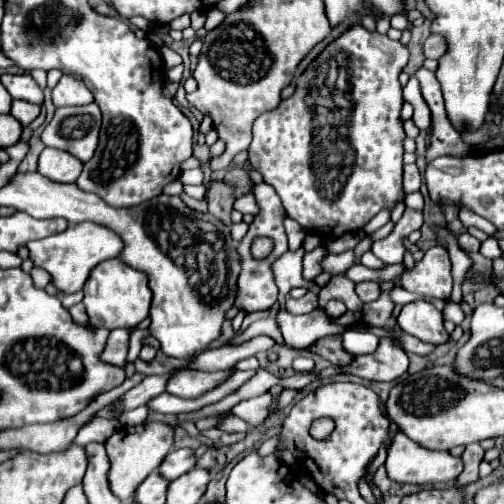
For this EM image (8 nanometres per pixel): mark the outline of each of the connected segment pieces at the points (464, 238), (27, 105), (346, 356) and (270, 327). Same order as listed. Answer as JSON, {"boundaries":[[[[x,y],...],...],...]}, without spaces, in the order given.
{"boundaries":[[[[467,232],[457,238],[457,244],[459,244],[461,250],[467,250],[467,252],[477,252],[479,250],[479,242],[473,236],[469,236]]],[[[13,100],[13,104],[11,104],[11,116],[17,118],[23,126],[29,126],[39,114],[41,114],[41,106],[33,106],[31,102]]],[[[325,336],[325,338],[319,338],[311,346],[307,346],[305,350],[311,352],[311,354],[321,356],[325,360],[329,360],[331,364],[335,364],[339,368],[341,366],[349,366],[355,360],[355,356],[343,348],[341,336]]],[[[267,316],[267,318],[263,318],[263,320],[253,322],[245,332],[237,334],[231,342],[243,342],[243,340],[249,340],[249,338],[259,336],[259,334],[265,334],[265,336],[273,338],[277,346],[285,346],[285,340],[283,340],[283,336],[281,336],[279,324],[277,324],[277,320],[275,320],[275,318],[271,318],[271,316]]]]}

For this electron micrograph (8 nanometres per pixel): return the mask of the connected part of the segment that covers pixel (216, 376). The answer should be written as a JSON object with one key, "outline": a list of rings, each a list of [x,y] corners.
{"outline":[[[177,368],[173,370],[171,378],[167,380],[165,392],[175,394],[179,398],[197,398],[221,382],[229,378],[229,372],[199,372],[191,368]]]}

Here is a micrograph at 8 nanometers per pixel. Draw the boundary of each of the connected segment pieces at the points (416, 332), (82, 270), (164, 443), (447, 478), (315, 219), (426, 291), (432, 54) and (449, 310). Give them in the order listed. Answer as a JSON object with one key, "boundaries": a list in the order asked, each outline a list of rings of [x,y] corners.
{"boundaries":[[[[415,300],[411,304],[405,304],[397,318],[397,324],[401,326],[401,330],[423,342],[443,344],[449,338],[443,328],[441,312],[427,300]]],[[[81,222],[67,228],[61,234],[49,236],[45,240],[34,240],[27,243],[29,256],[35,266],[45,268],[53,276],[53,286],[65,294],[79,292],[89,278],[89,272],[103,260],[117,258],[123,250],[121,238],[107,226],[95,222]]],[[[153,422],[153,424],[141,424],[137,428],[121,428],[117,430],[107,442],[105,442],[105,450],[111,462],[107,480],[109,480],[109,488],[113,490],[113,494],[117,498],[121,498],[123,502],[133,498],[133,490],[151,474],[157,470],[157,466],[163,462],[163,458],[167,456],[167,452],[173,446],[173,428]]],[[[397,432],[397,436],[393,438],[393,444],[387,450],[385,468],[387,468],[387,476],[401,484],[437,484],[437,482],[453,482],[461,474],[463,462],[461,462],[461,458],[455,458],[449,452],[425,450],[425,448],[417,446],[405,434]]],[[[353,24],[339,38],[335,38],[329,46],[325,46],[325,50],[305,68],[305,72],[297,78],[297,86],[295,86],[295,92],[291,98],[281,100],[281,104],[275,110],[261,114],[253,122],[253,142],[249,146],[249,162],[263,176],[263,180],[275,188],[275,192],[279,194],[279,198],[283,202],[287,216],[297,220],[305,230],[327,232],[323,236],[341,236],[343,232],[353,232],[357,228],[363,228],[381,208],[393,208],[393,204],[397,200],[403,200],[403,186],[401,186],[403,160],[401,160],[401,156],[403,156],[405,132],[403,132],[403,122],[399,118],[403,98],[401,98],[401,84],[397,78],[399,78],[401,70],[405,68],[407,60],[409,60],[407,46],[403,46],[397,40],[387,38],[385,34],[379,34],[377,30],[369,32],[361,24]]],[[[433,246],[425,256],[415,262],[415,268],[407,270],[401,278],[401,286],[407,292],[428,298],[448,299],[452,292],[452,264],[443,246]]],[[[429,36],[425,46],[423,46],[425,58],[441,58],[441,54],[445,52],[445,40],[441,36]]],[[[447,300],[445,308],[443,308],[443,316],[445,316],[445,320],[451,320],[451,322],[455,322],[459,326],[465,314],[463,314],[463,310],[461,310],[459,304],[455,304],[453,300]]]]}

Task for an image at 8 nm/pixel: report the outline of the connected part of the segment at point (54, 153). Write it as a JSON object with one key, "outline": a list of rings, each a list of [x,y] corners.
{"outline":[[[45,148],[39,156],[39,172],[53,182],[75,182],[81,174],[83,162],[59,148]]]}

